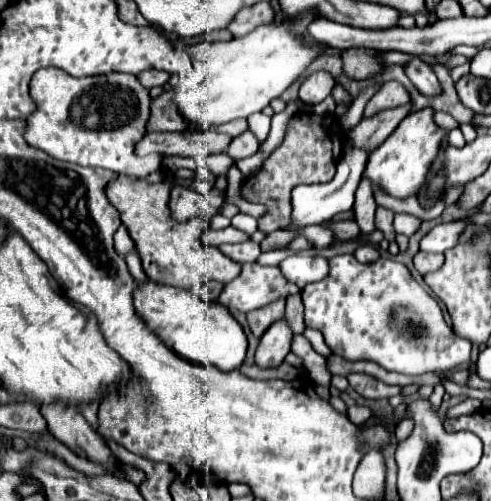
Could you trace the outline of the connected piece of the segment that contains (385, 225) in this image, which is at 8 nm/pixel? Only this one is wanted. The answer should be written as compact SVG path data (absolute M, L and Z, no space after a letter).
M378 206L375 213L375 224L377 229L381 230L384 238L389 242L395 240L396 233L393 229L394 213L384 207Z

